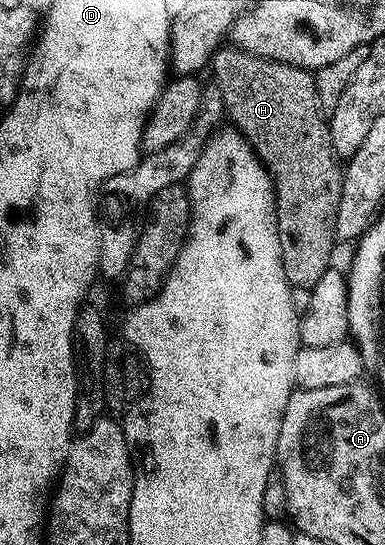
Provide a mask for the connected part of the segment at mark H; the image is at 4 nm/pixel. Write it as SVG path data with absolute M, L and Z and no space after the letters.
M220 47L211 55L209 73L215 76L213 85L220 91L226 120L251 142L255 152L259 154L262 164L266 166L268 174L273 178L273 184L275 186L275 216L279 227L279 246L281 247L281 259L283 260L283 270L285 271L287 284L292 287L310 287L315 285L317 279L321 279L321 275L325 275L325 271L332 268L333 265L333 261L331 261L331 247L335 247L337 243L335 240L335 216L337 215L337 207L339 206L339 199L341 197L343 178L341 176L340 158L335 156L335 148L331 146L331 130L329 128L328 118L324 116L319 108L314 72L302 69L301 67L293 67L289 63L270 61L264 57L254 57L246 53L243 49Z

